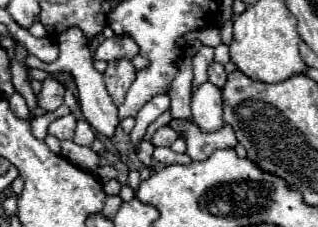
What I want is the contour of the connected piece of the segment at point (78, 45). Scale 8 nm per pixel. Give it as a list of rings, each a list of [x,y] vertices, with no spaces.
[[[77,27],[67,29],[65,33],[61,33],[57,37],[57,43],[59,43],[59,57],[53,63],[44,63],[37,57],[30,55],[25,59],[25,67],[39,67],[39,69],[45,69],[45,71],[67,71],[67,73],[71,73],[73,79],[75,79],[75,85],[77,85],[77,99],[79,99],[83,117],[89,121],[89,125],[97,133],[101,133],[101,135],[105,135],[105,137],[111,139],[115,135],[117,125],[119,125],[117,105],[113,103],[113,99],[109,97],[109,93],[105,89],[103,75],[99,71],[95,71],[95,67],[93,67],[91,51],[87,47],[87,41],[83,37],[83,33]]]

